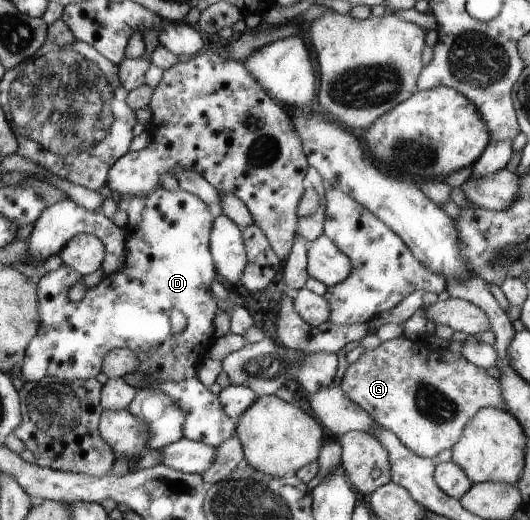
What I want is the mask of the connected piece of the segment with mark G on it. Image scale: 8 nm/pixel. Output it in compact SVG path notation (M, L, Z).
M404 335L382 341L376 350L367 350L348 366L340 385L344 395L377 421L382 429L390 430L397 438L421 457L433 459L443 450L452 449L462 438L463 431L479 411L494 408L509 411L498 378L492 378L485 369L470 363L464 355L448 349L430 351L423 339L409 340Z

